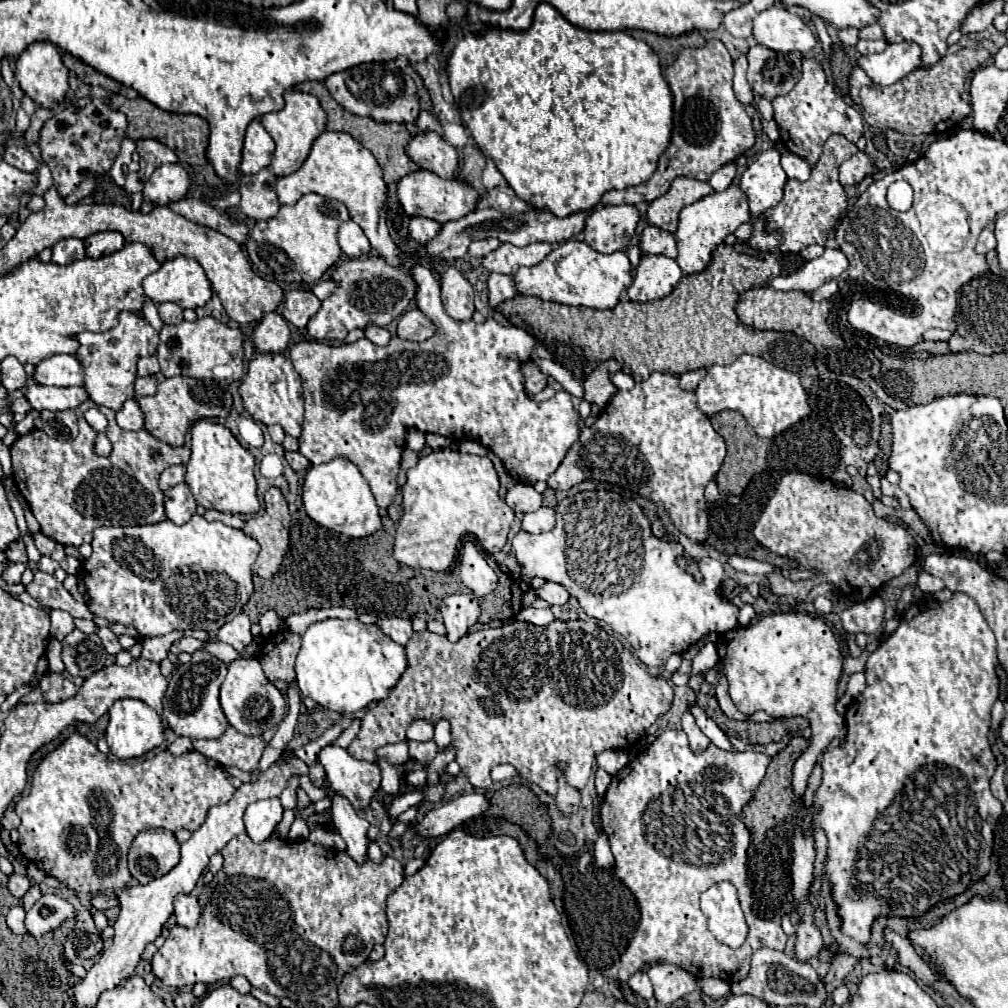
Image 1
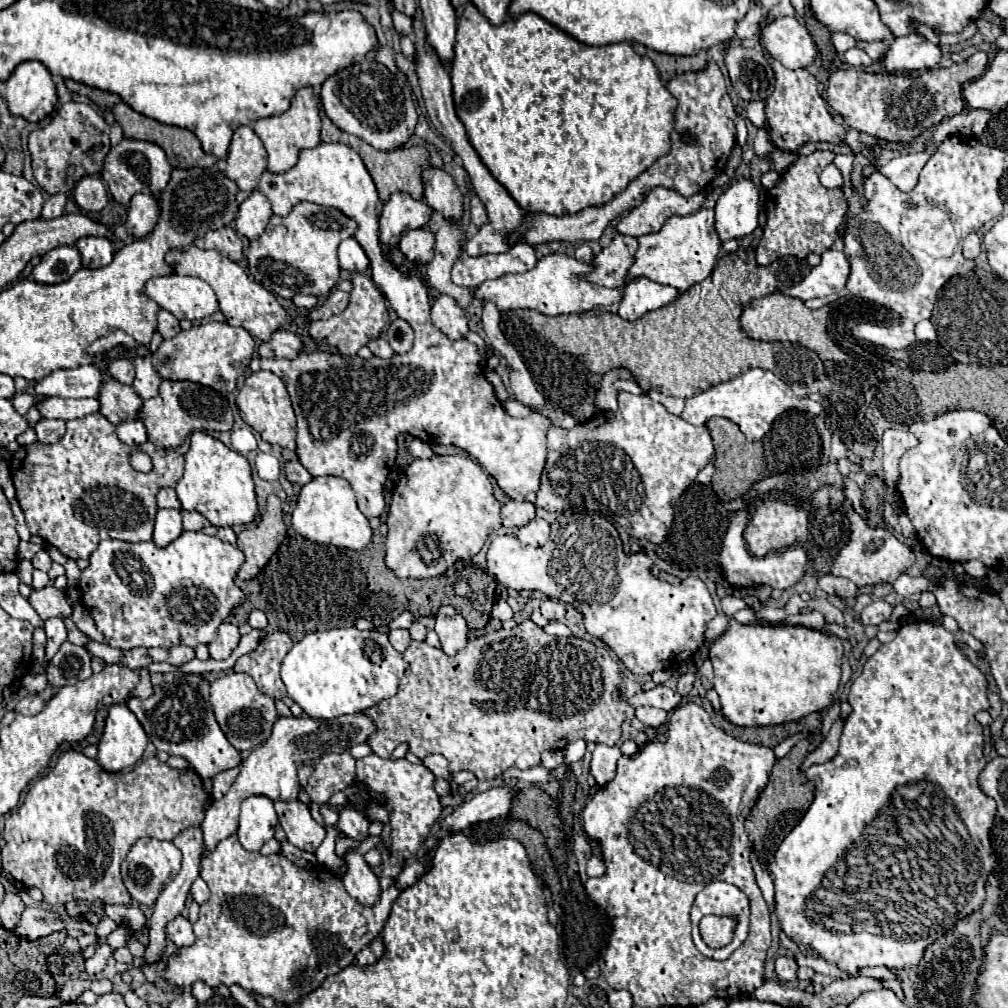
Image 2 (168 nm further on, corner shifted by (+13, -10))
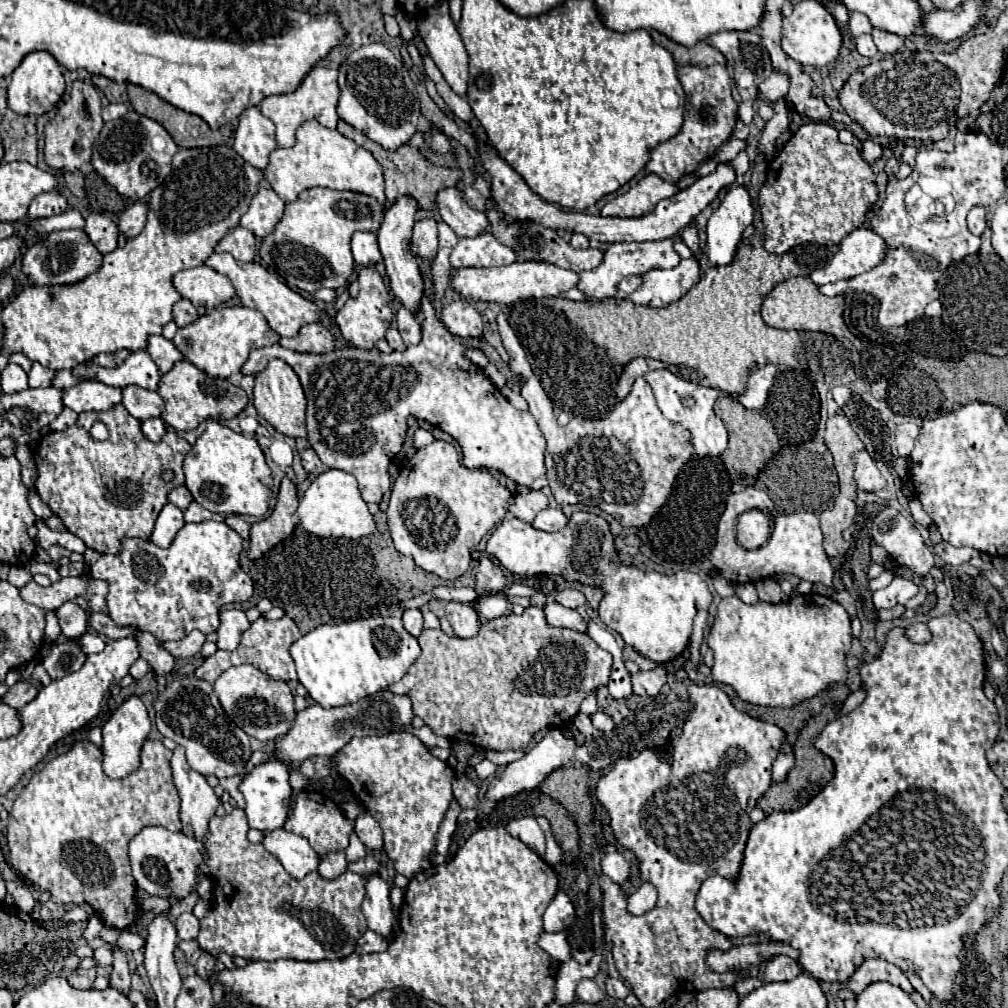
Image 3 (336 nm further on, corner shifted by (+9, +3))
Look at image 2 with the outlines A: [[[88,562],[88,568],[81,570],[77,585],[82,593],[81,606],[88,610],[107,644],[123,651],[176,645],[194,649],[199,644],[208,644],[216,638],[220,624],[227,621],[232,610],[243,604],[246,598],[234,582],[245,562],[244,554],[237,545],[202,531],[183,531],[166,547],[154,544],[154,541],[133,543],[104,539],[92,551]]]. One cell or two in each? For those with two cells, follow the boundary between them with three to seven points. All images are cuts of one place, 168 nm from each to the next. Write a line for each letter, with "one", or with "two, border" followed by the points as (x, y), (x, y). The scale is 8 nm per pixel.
A: one

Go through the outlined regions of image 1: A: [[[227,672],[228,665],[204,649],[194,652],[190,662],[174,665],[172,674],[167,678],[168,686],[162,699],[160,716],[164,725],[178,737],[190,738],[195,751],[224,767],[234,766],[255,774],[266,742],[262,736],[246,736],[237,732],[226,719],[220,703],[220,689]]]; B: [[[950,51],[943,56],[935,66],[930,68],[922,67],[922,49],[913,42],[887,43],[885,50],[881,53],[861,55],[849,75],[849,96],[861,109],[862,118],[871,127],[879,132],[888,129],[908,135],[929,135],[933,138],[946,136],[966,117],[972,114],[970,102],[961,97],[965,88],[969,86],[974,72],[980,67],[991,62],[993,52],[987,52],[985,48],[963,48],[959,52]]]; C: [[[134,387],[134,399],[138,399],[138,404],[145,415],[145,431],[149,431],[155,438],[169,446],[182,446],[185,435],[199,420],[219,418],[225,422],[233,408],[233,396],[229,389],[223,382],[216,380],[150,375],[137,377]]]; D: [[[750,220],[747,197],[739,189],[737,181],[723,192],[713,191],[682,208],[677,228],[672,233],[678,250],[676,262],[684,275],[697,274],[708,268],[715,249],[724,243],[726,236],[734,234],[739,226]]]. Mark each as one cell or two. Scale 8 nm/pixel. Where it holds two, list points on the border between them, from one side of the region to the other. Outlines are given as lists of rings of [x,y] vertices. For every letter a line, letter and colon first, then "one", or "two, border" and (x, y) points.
A: two, border (229, 724), (222, 734), (214, 739), (200, 738), (193, 741)
B: two, border (855, 64), (874, 83), (879, 85), (893, 83), (913, 69), (921, 67)
C: two, border (161, 377), (154, 393), (143, 395), (138, 399)
D: one

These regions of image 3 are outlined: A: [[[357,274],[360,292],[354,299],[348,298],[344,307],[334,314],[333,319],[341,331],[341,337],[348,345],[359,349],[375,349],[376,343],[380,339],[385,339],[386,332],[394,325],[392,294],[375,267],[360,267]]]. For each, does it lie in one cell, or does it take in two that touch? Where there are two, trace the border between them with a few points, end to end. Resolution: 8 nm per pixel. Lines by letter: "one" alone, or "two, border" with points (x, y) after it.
A: one

